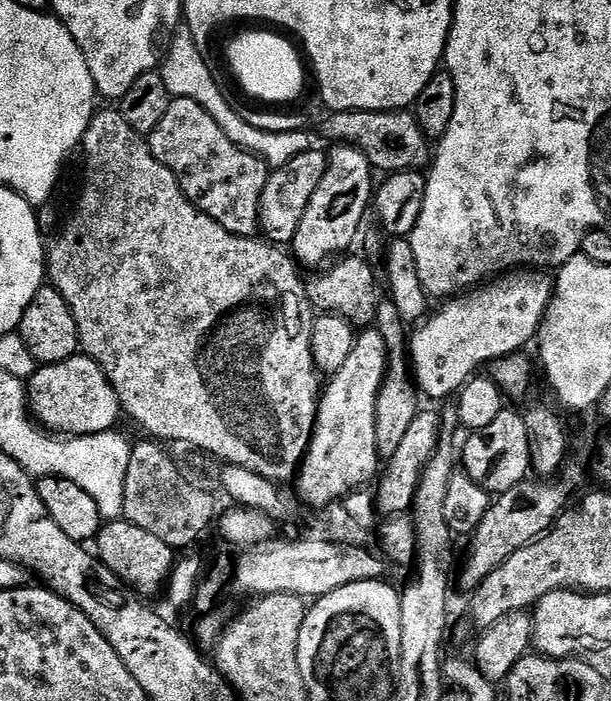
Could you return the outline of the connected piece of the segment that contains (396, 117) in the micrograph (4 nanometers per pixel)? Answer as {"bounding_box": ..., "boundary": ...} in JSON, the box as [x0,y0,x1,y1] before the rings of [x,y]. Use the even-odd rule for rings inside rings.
{"bounding_box":[324,110,430,174],"boundary":[[[408,110],[399,112],[332,112],[324,120],[324,136],[336,144],[349,144],[362,150],[362,154],[366,154],[373,169],[380,174],[414,172],[427,169],[430,164],[430,141],[424,135],[422,126],[418,126],[415,115]]]}

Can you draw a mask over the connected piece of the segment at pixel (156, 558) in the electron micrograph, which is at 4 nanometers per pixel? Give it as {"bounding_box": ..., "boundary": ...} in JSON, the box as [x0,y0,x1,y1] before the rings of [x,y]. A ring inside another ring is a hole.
{"bounding_box":[94,518,176,598],"boundary":[[[123,518],[105,523],[94,541],[95,555],[122,581],[132,586],[137,595],[149,598],[165,587],[176,562],[175,551],[154,538],[147,530]]]}

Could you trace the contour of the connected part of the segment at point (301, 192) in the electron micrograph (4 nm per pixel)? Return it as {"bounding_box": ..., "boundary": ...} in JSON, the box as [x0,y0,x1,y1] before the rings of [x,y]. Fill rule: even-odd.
{"bounding_box":[259,150,327,246],"boundary":[[[313,150],[298,154],[298,158],[290,158],[286,166],[275,169],[269,175],[260,195],[259,227],[267,243],[277,246],[291,245],[294,234],[298,234],[298,222],[302,222],[302,214],[306,206],[310,206],[310,198],[314,198],[314,190],[318,190],[318,182],[322,182],[322,174],[326,174],[327,165],[327,155],[323,151],[320,153],[319,150]]]}

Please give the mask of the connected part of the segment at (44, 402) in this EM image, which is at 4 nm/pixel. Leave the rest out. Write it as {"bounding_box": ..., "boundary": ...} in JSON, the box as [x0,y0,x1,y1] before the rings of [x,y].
{"bounding_box":[26,354,122,438],"boundary":[[[77,354],[62,362],[42,364],[26,382],[28,407],[35,423],[52,434],[64,438],[93,436],[111,432],[122,420],[122,409],[114,386],[106,378],[102,366],[94,358]]]}

